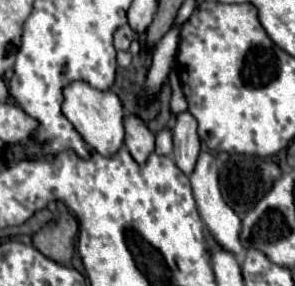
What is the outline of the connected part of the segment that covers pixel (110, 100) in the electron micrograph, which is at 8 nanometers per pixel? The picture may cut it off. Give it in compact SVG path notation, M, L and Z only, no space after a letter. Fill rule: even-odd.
M75 81L63 91L65 101L63 101L63 113L65 117L73 123L73 127L81 133L81 137L89 143L91 149L101 153L103 157L115 155L123 143L125 143L125 115L119 97L113 91L101 93L87 85L85 81Z

